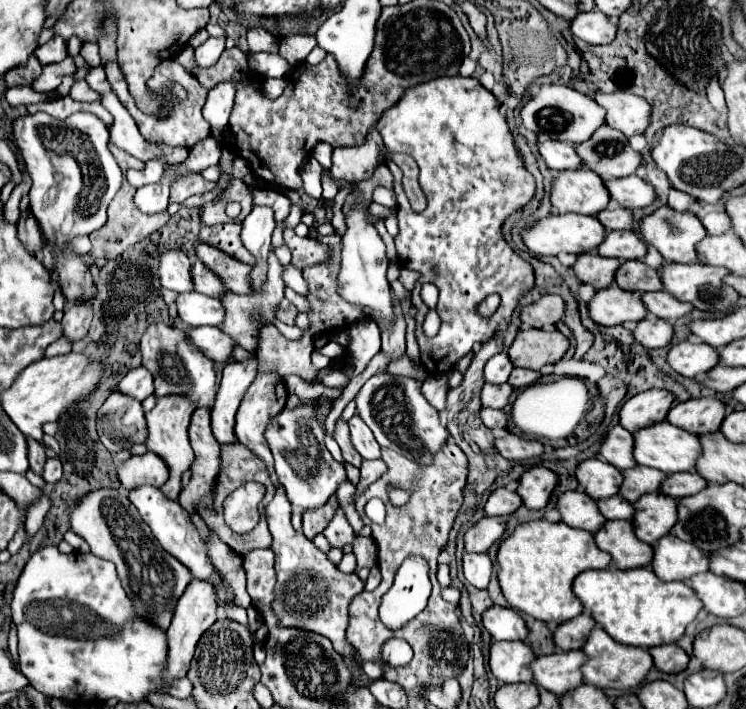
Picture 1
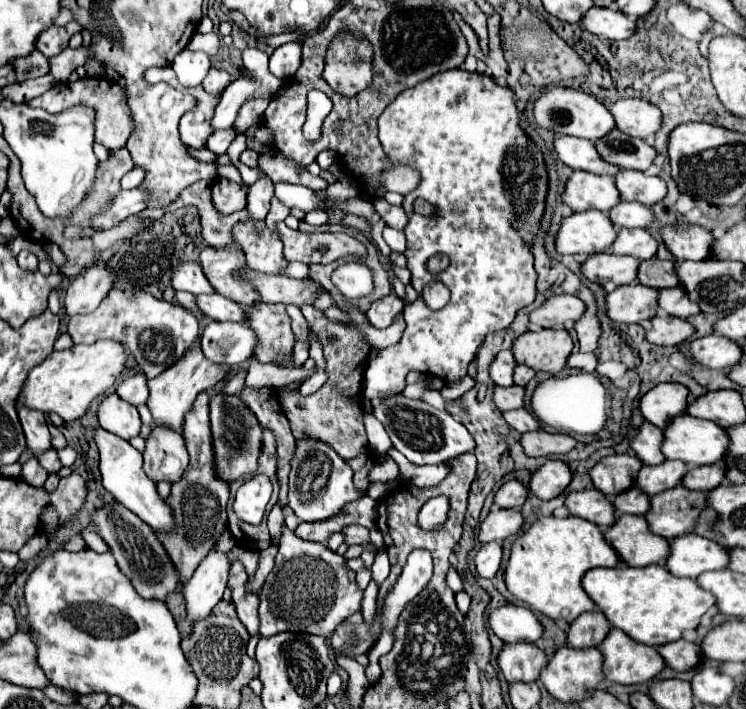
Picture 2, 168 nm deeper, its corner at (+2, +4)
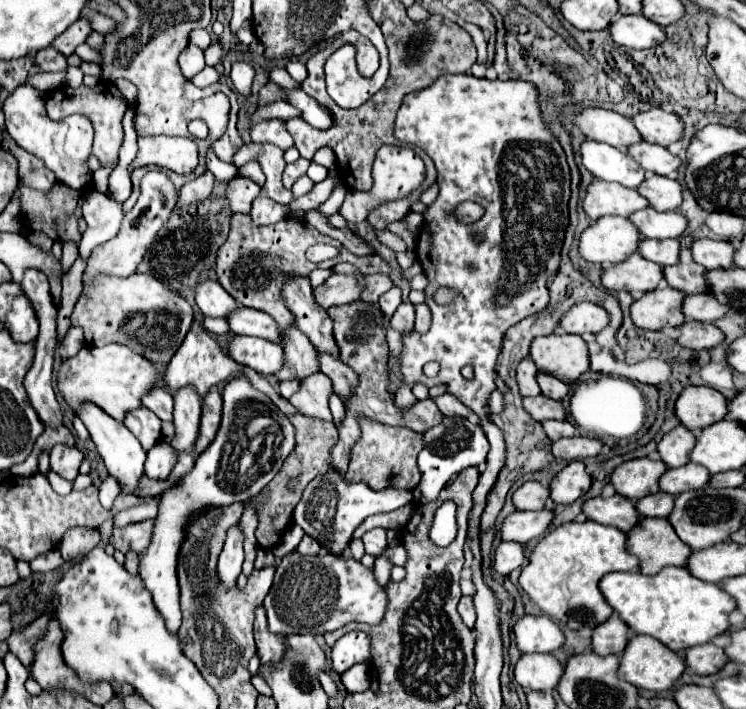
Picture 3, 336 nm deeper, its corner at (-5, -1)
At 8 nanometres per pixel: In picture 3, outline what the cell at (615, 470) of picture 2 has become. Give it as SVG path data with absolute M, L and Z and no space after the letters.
M636 458L630 462L620 464L612 472L612 484L618 494L630 498L630 500L640 500L648 494L658 492L658 480L662 472L666 472L668 466L662 460L650 460L650 458Z

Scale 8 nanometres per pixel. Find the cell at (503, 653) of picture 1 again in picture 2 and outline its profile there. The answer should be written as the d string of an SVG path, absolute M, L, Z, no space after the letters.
M507 643L497 657L499 669L509 683L537 681L547 655L535 643Z

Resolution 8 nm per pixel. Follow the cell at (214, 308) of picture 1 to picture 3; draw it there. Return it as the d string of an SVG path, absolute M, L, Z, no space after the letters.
M240 306L238 312L234 312L234 316L230 316L228 320L230 328L234 334L240 336L256 336L256 338L264 338L270 340L274 344L282 344L282 330L276 324L276 320L264 312Z

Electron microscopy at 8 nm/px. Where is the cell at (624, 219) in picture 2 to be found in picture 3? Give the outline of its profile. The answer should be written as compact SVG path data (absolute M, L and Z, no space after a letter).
M654 208L638 210L630 216L634 226L642 232L644 238L680 238L688 226L686 216L678 212L658 212Z

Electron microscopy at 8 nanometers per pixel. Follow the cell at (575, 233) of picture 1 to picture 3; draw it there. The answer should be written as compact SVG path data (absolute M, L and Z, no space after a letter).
M604 216L580 236L582 258L596 264L618 264L638 250L642 236L624 216Z

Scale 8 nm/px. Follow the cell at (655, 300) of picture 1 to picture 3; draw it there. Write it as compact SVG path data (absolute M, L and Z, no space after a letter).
M694 294L694 296L686 296L686 304L682 310L686 320L716 322L730 310L730 306L722 306L712 294Z

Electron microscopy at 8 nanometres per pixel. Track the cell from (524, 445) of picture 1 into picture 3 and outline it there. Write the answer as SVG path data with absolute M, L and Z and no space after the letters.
M574 436L574 438L562 438L552 444L552 452L556 458L564 460L582 460L588 456L598 456L604 442L598 438L588 436Z

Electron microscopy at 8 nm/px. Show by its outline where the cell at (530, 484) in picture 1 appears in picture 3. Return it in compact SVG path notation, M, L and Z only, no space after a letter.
M570 462L550 484L550 498L556 504L572 504L582 494L586 494L592 486L592 476L586 472L582 462Z

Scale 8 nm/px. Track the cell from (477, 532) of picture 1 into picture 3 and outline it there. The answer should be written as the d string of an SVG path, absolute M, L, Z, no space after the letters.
M516 510L510 514L502 524L502 540L514 540L526 544L534 538L540 538L554 520L552 510L538 510L538 512L520 512Z

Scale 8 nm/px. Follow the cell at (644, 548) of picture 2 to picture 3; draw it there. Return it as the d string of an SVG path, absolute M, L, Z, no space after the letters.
M642 518L628 532L628 552L638 556L642 574L656 574L666 566L686 566L692 548L678 540L668 518Z

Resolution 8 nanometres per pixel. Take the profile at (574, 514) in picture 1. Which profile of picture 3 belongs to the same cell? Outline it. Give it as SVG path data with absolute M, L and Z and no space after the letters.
M614 494L612 498L590 498L586 500L582 510L588 520L616 526L622 532L630 532L640 522L640 514L634 506L634 500L624 498L620 494Z

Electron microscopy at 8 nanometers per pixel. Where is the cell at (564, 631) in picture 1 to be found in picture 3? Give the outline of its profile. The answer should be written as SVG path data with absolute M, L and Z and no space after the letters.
M612 614L604 624L600 624L596 630L594 630L594 636L592 636L592 650L596 654L622 654L624 652L624 636L626 636L626 642L628 642L628 626L624 630L624 624L622 624L622 618Z

